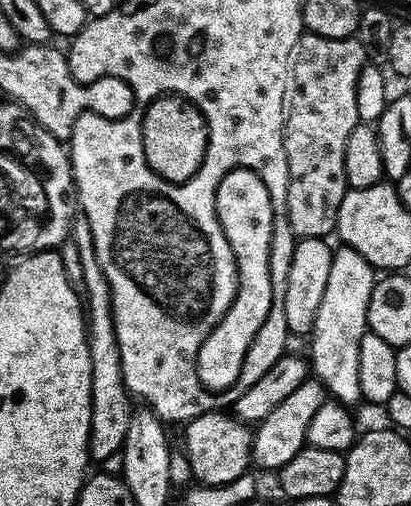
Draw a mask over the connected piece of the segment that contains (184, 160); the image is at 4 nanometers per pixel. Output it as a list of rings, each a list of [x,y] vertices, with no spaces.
[[[153,94],[151,98],[147,98],[143,104],[139,104],[141,108],[131,108],[132,110],[139,110],[139,132],[141,132],[141,142],[147,144],[147,154],[149,160],[153,162],[153,166],[165,174],[167,178],[173,180],[195,180],[197,174],[201,172],[201,168],[197,166],[199,156],[203,152],[203,144],[207,144],[207,134],[203,132],[203,122],[199,118],[199,114],[179,102],[179,100],[157,100],[157,94]]]

